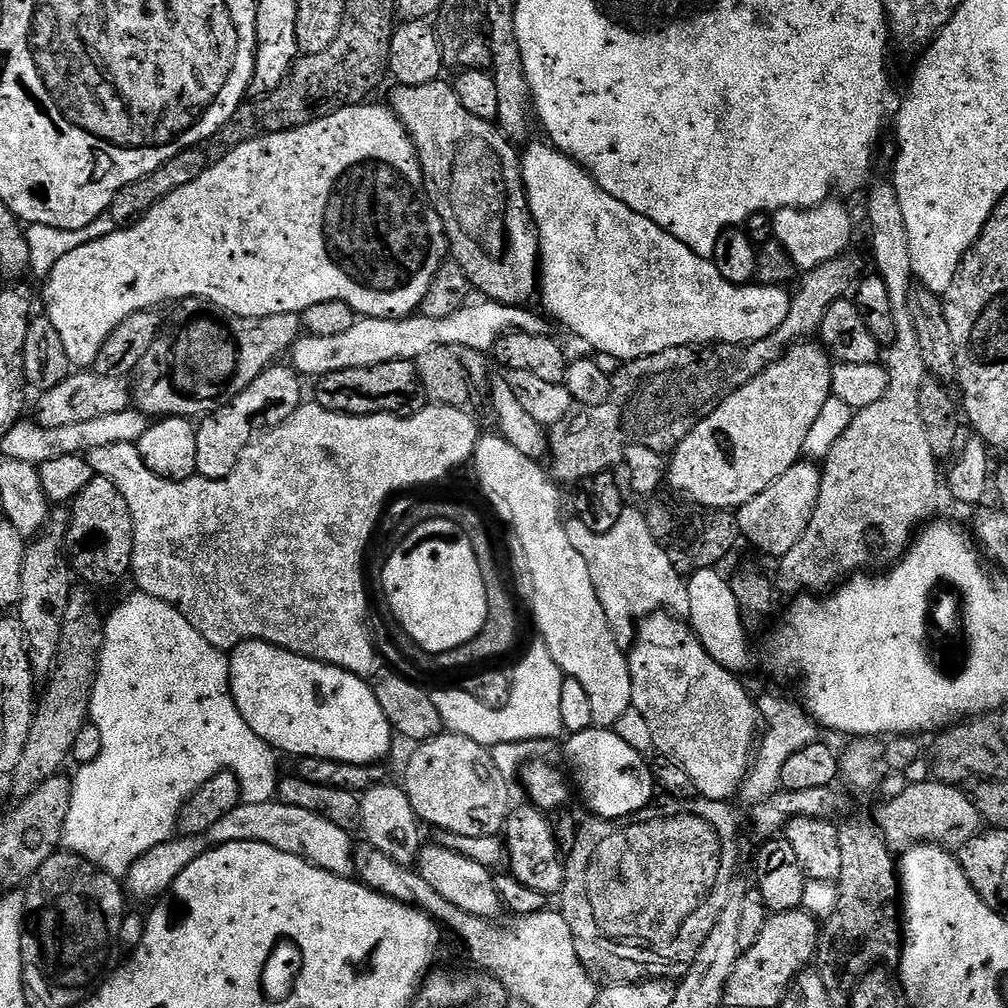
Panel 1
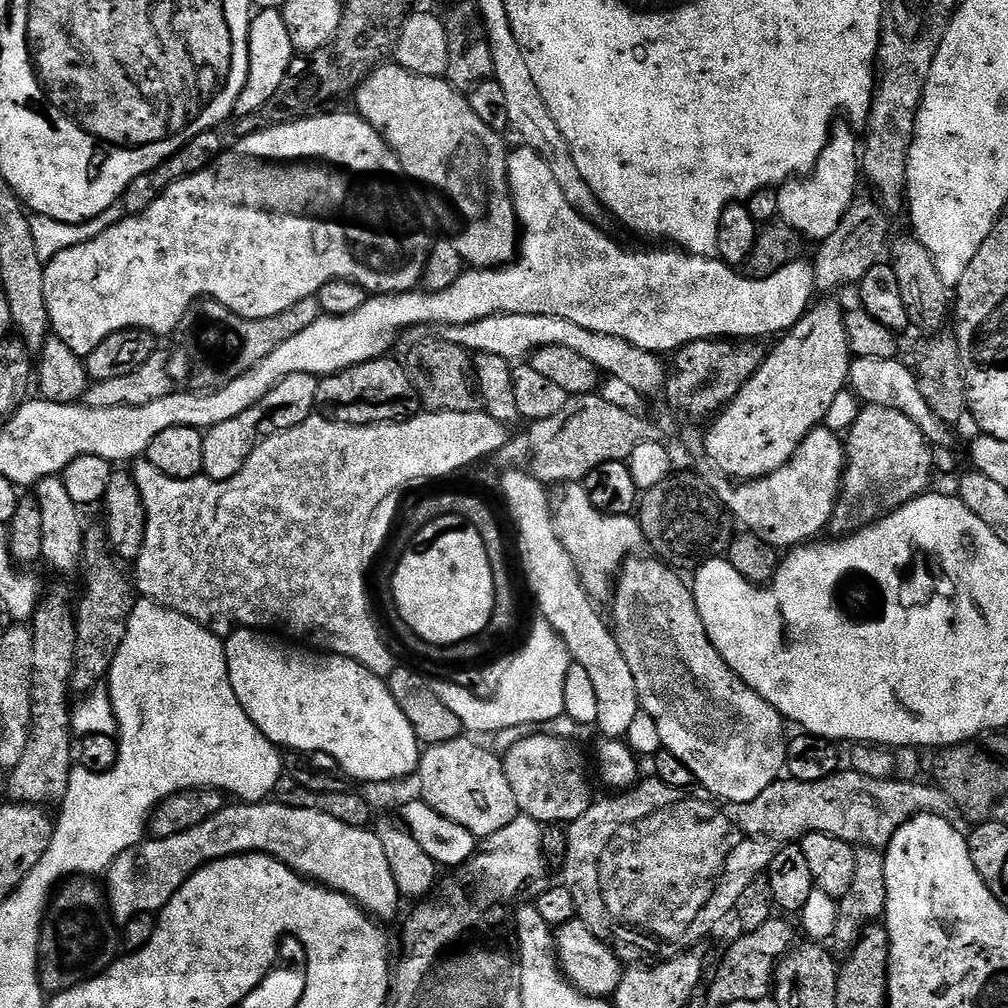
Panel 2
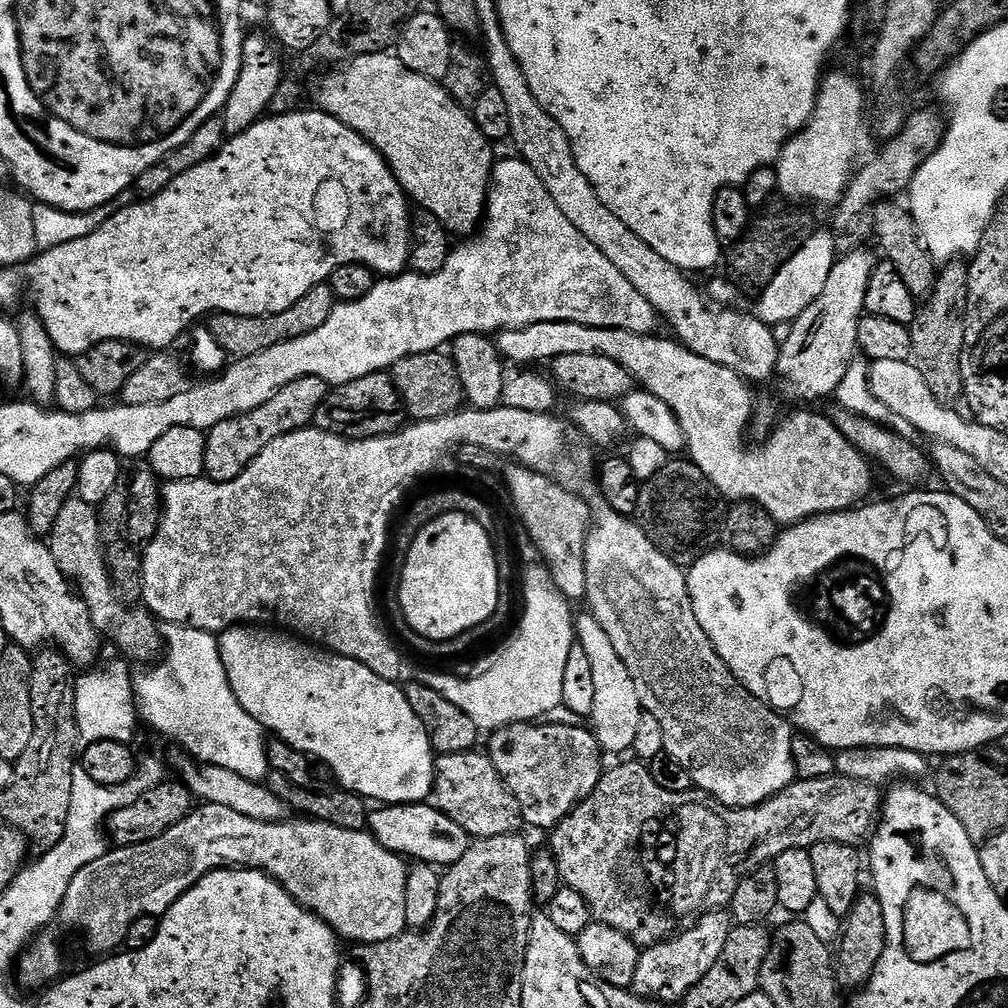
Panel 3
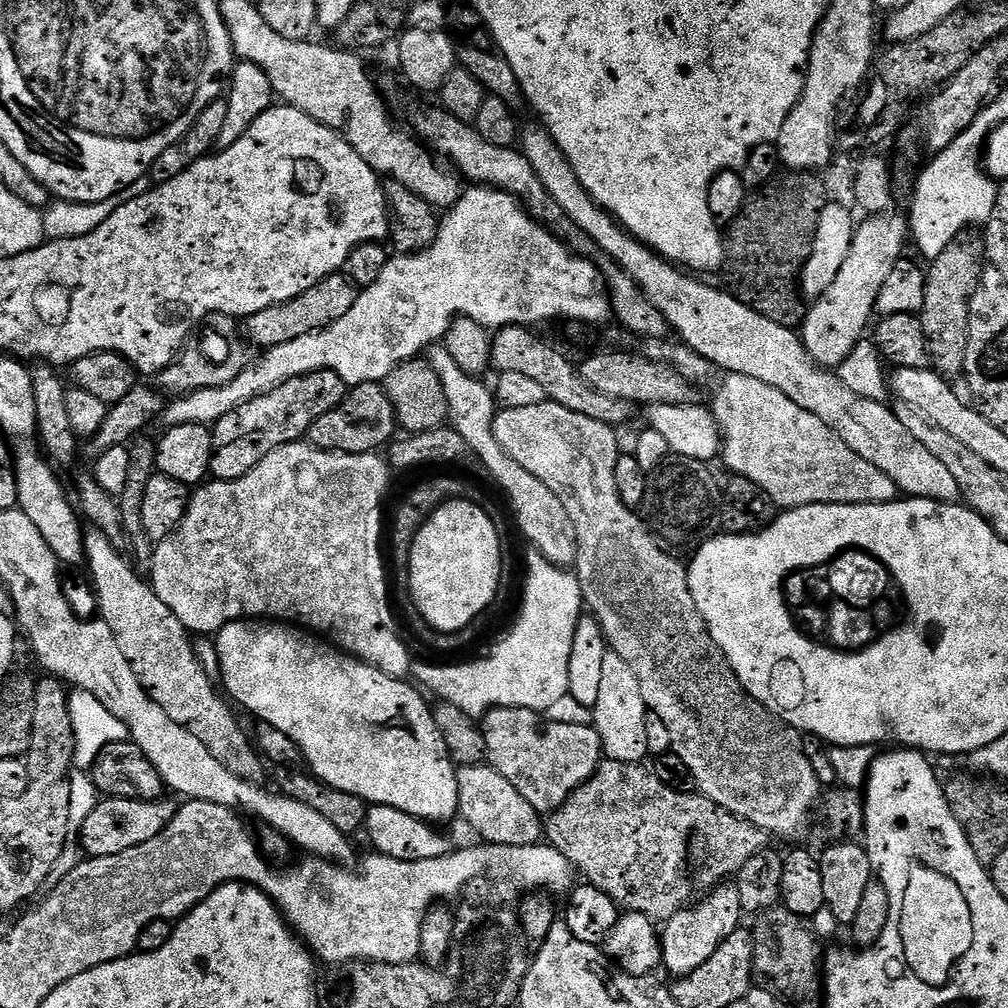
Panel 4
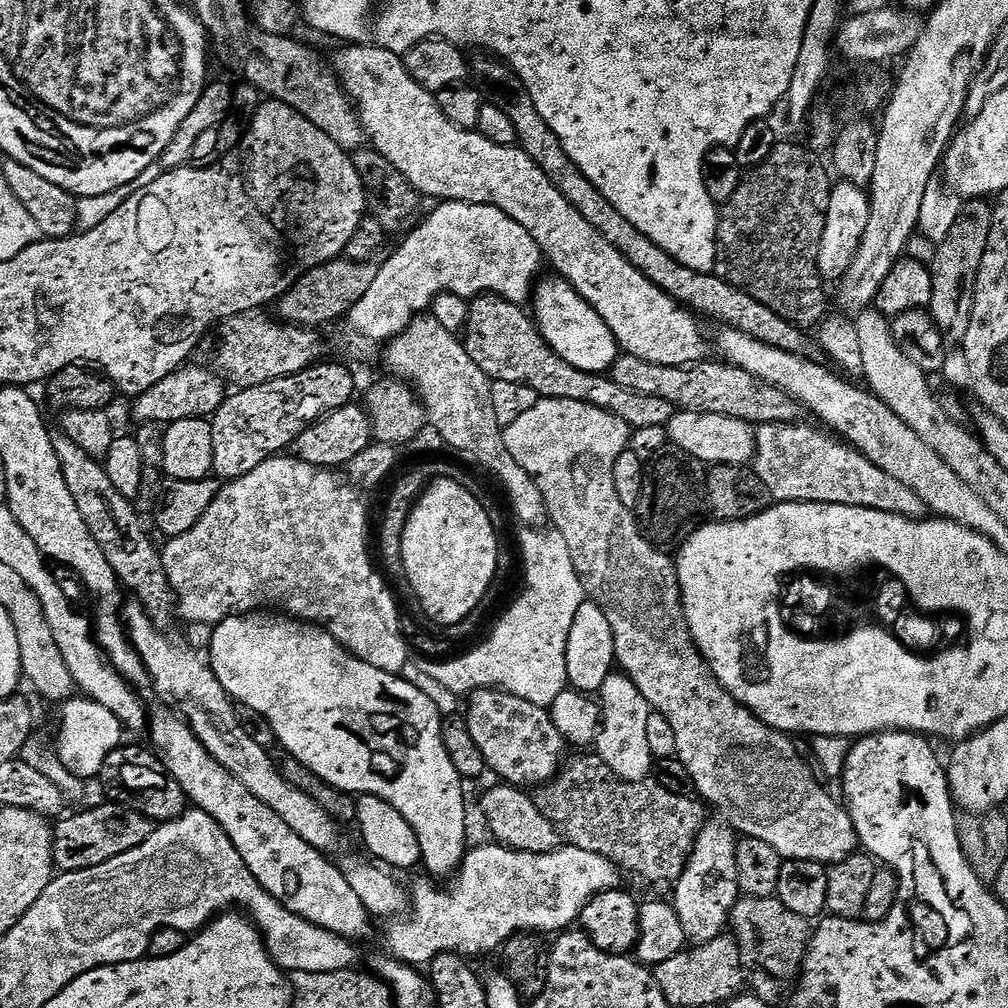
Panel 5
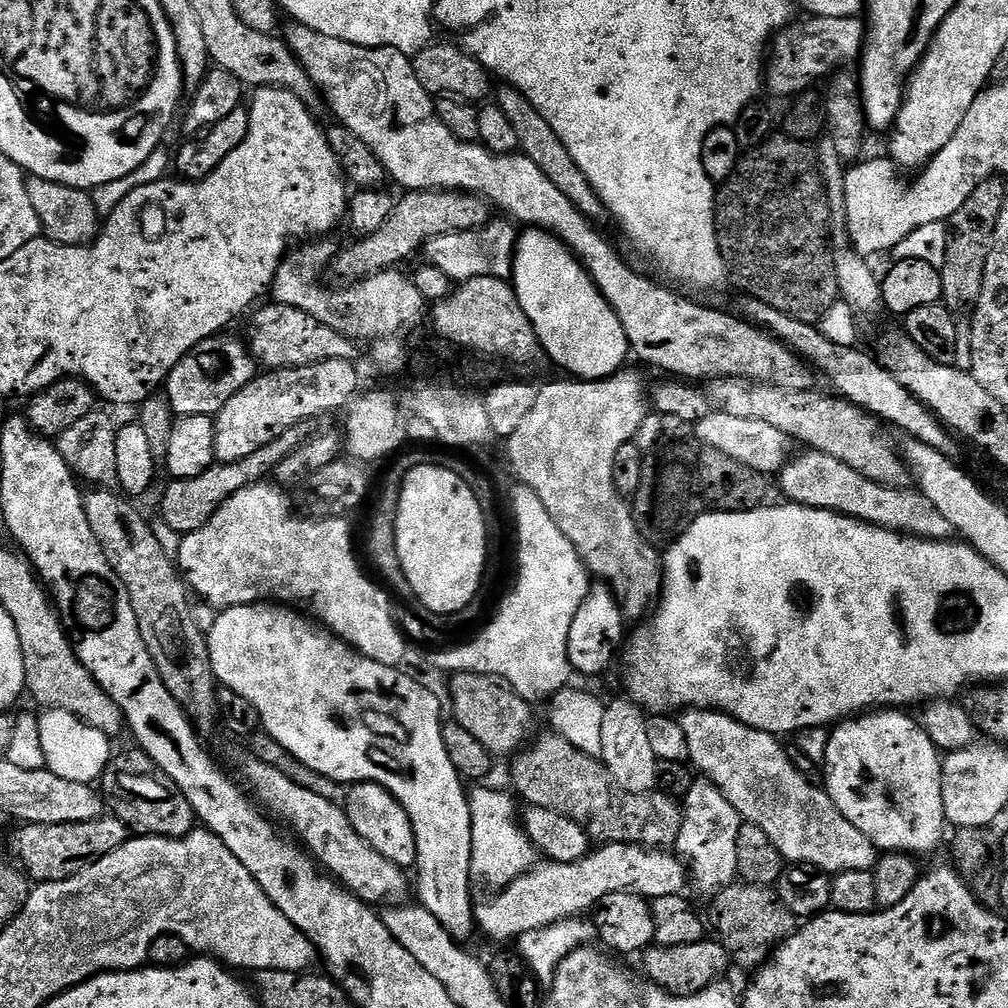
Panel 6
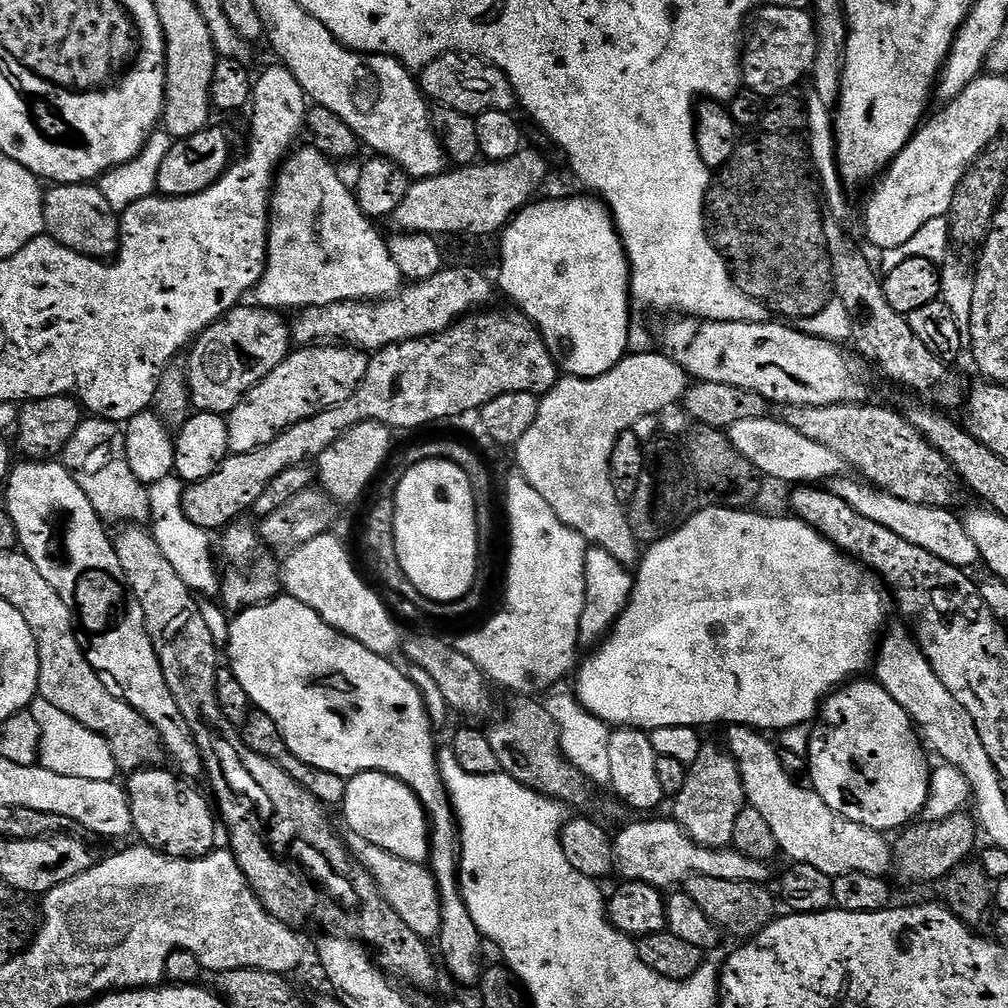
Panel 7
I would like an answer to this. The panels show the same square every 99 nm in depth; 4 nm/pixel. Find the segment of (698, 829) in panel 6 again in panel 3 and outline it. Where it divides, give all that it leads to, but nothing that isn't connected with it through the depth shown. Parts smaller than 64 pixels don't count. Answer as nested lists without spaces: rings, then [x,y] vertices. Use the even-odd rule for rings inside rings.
[[[727,911],[705,912],[695,924],[677,932],[669,940],[643,949],[632,988],[650,1000],[661,1000],[666,1006],[679,1005],[685,994],[702,982],[702,976],[710,966],[718,962],[718,954],[726,950],[733,927],[734,921]]]

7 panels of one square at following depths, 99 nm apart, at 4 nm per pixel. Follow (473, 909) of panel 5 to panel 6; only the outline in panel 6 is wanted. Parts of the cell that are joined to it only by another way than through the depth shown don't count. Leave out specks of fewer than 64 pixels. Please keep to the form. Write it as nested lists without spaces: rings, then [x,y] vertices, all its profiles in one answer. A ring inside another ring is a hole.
[[[606,844],[589,851],[578,862],[569,864],[553,864],[551,862],[540,862],[533,867],[532,871],[524,873],[514,882],[499,889],[489,900],[484,900],[475,905],[476,922],[479,931],[485,932],[492,940],[512,940],[526,932],[533,932],[539,928],[545,928],[551,924],[557,924],[563,920],[571,920],[595,909],[596,903],[606,894],[615,892],[633,892],[643,896],[651,902],[658,898],[681,895],[690,880],[690,873],[685,861],[679,855],[668,850],[659,848],[644,848],[640,844]]]

